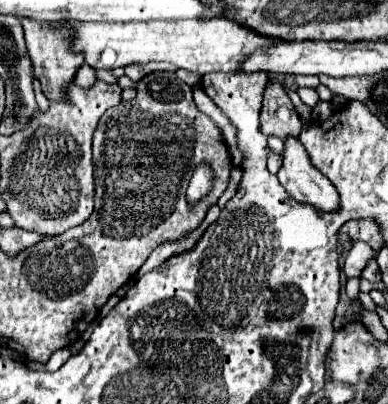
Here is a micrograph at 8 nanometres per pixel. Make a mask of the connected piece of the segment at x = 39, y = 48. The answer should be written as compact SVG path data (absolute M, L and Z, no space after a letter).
M23 18L21 20L27 40L27 52L33 62L33 76L41 82L41 90L47 100L57 102L65 98L67 86L73 82L77 70L83 66L83 56L71 52L71 30L67 30L65 22L37 22Z

